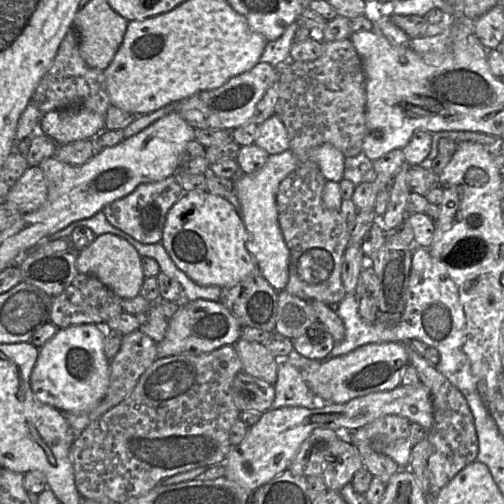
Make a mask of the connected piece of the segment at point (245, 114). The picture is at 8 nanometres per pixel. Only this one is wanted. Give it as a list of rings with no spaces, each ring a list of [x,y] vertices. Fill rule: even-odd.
[[[259,62],[250,70],[230,78],[224,85],[205,90],[176,103],[177,111],[193,128],[233,131],[251,121],[258,102],[267,89],[279,80],[279,70]]]

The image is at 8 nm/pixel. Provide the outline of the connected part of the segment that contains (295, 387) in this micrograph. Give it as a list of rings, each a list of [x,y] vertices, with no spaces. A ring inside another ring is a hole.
[[[286,359],[278,360],[277,380],[274,388],[275,399],[271,409],[288,406],[313,409],[327,404],[315,396],[304,381],[300,370]]]

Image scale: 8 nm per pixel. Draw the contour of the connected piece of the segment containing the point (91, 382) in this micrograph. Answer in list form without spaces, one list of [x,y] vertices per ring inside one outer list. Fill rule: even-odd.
[[[83,324],[59,329],[44,347],[39,348],[39,357],[32,370],[30,384],[35,396],[44,404],[60,412],[86,412],[96,407],[109,387],[110,361],[104,353],[106,332],[94,324]]]

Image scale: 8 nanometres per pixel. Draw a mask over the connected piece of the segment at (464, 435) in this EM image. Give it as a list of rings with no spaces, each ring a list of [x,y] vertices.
[[[410,342],[404,343],[409,364],[413,366],[421,383],[429,390],[433,405],[433,424],[427,437],[430,443],[430,456],[427,462],[430,492],[438,492],[459,471],[476,461],[478,455],[478,437],[470,407],[461,391],[431,364],[425,356],[420,355]]]

